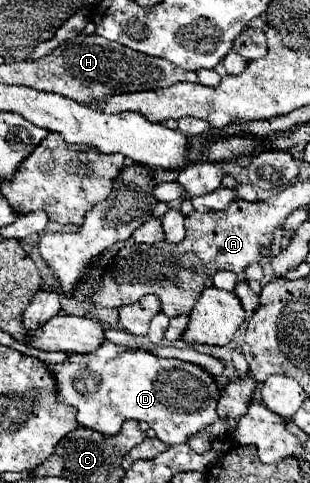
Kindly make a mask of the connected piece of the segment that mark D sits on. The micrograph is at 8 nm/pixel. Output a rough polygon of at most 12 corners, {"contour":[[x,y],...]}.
{"contour":[[111,344],[49,368],[77,422],[125,420],[187,442],[219,418],[219,386],[177,358]]}

